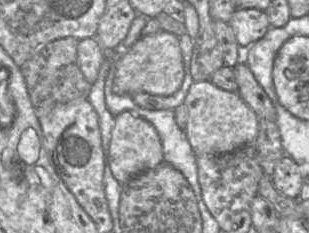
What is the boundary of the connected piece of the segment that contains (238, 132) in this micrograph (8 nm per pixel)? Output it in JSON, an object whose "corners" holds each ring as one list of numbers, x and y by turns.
{"corners":[[211,81,194,82,185,97,188,110,185,130,196,156,222,155,254,143,258,134,259,118,237,92,225,91]]}

